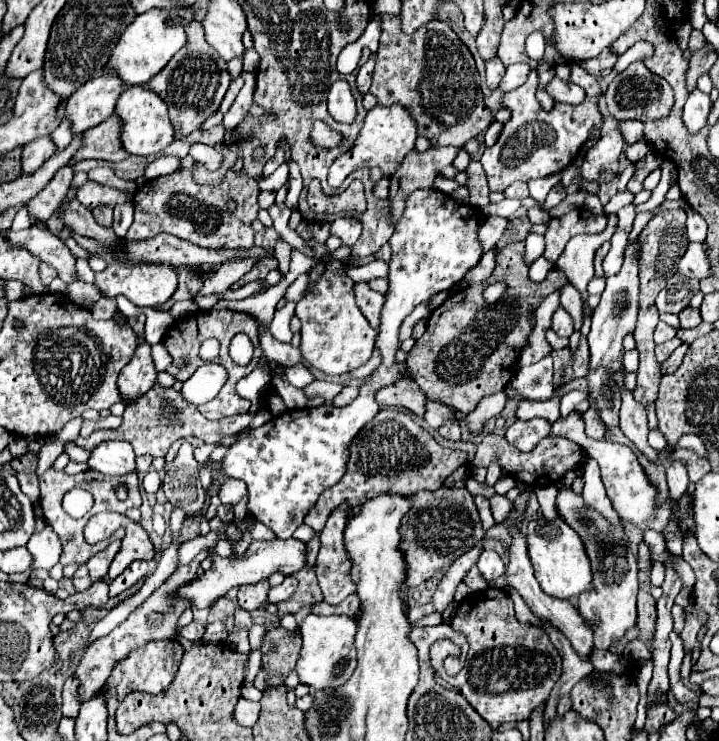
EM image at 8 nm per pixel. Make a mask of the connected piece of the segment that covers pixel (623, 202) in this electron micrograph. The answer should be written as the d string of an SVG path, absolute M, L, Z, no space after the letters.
M618 191L606 205L604 205L604 213L618 213L618 209L626 207L626 205L632 205L632 199L634 199L634 193L630 191Z

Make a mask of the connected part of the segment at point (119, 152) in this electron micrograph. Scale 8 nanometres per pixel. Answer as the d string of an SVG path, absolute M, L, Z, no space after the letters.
M110 115L104 123L88 129L82 139L82 147L74 153L68 165L74 165L84 159L104 159L104 161L122 161L128 153L118 147L118 117Z

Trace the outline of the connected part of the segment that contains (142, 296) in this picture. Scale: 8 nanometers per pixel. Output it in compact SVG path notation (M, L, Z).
M112 263L104 271L96 273L94 283L102 291L104 297L114 299L116 295L124 295L136 307L160 307L176 291L178 273L176 273L176 267L172 267L172 265L144 265L144 267L136 267L136 265Z

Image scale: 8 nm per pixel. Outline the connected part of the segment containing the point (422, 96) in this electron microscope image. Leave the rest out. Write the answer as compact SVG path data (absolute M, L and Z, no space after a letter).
M382 15L380 49L370 93L378 99L378 105L400 103L418 123L418 135L426 137L432 147L466 145L492 123L492 113L482 99L480 75L472 53L448 23L436 19L428 23L428 35L424 29L406 35L400 29L398 17Z

